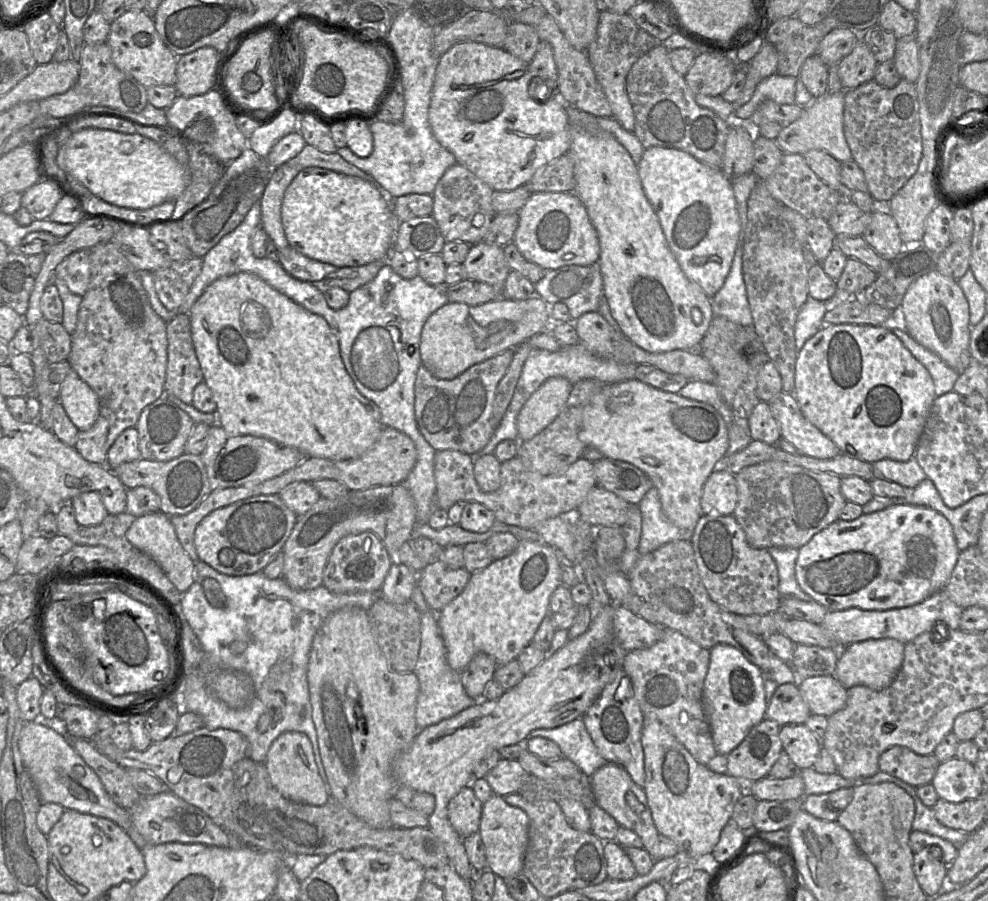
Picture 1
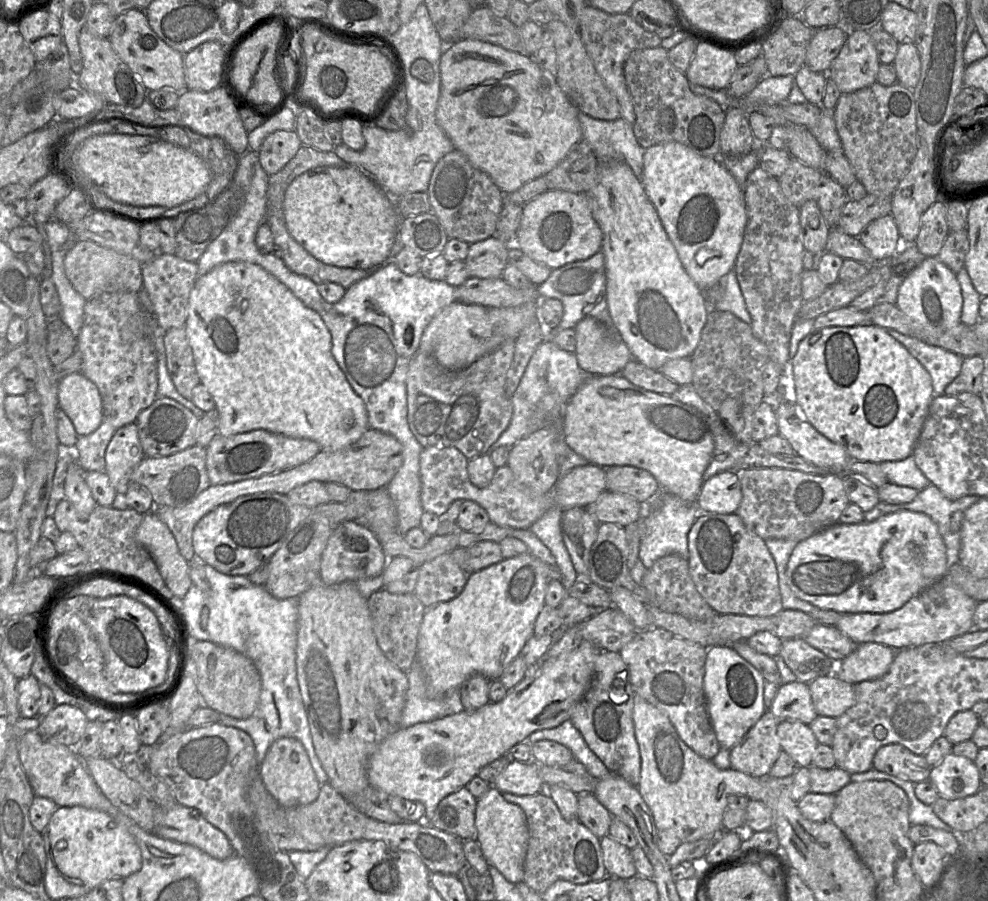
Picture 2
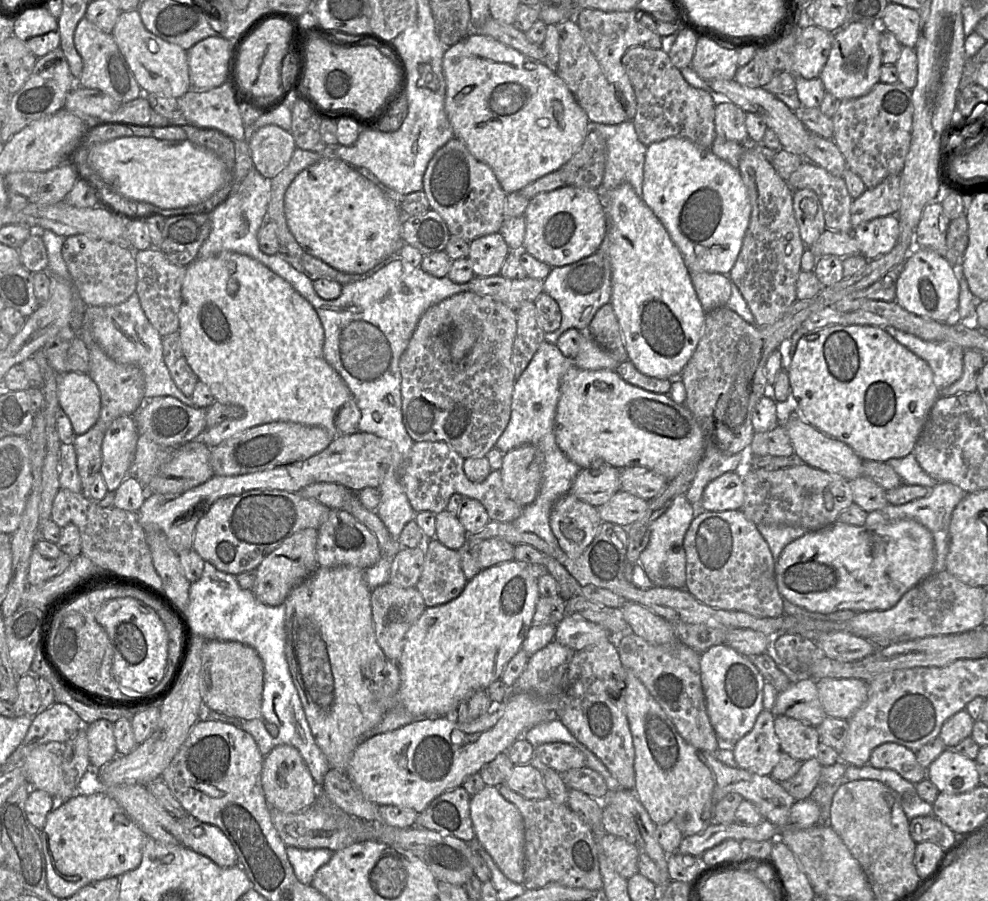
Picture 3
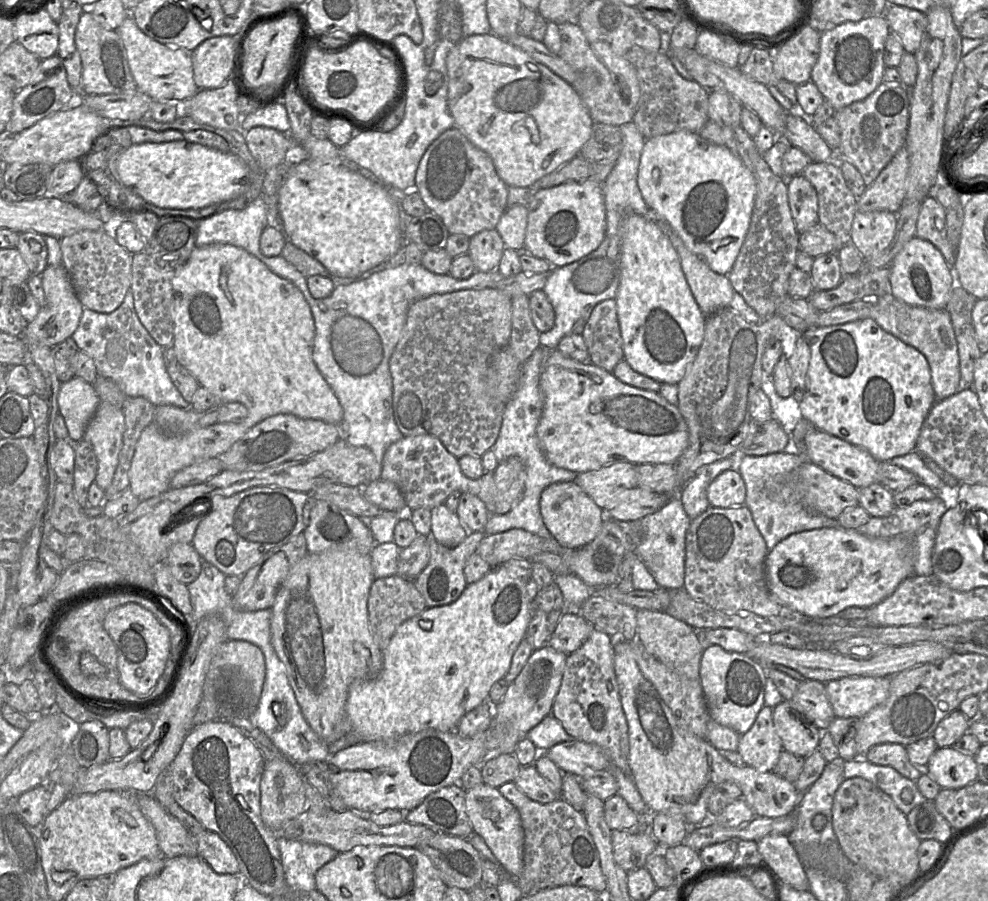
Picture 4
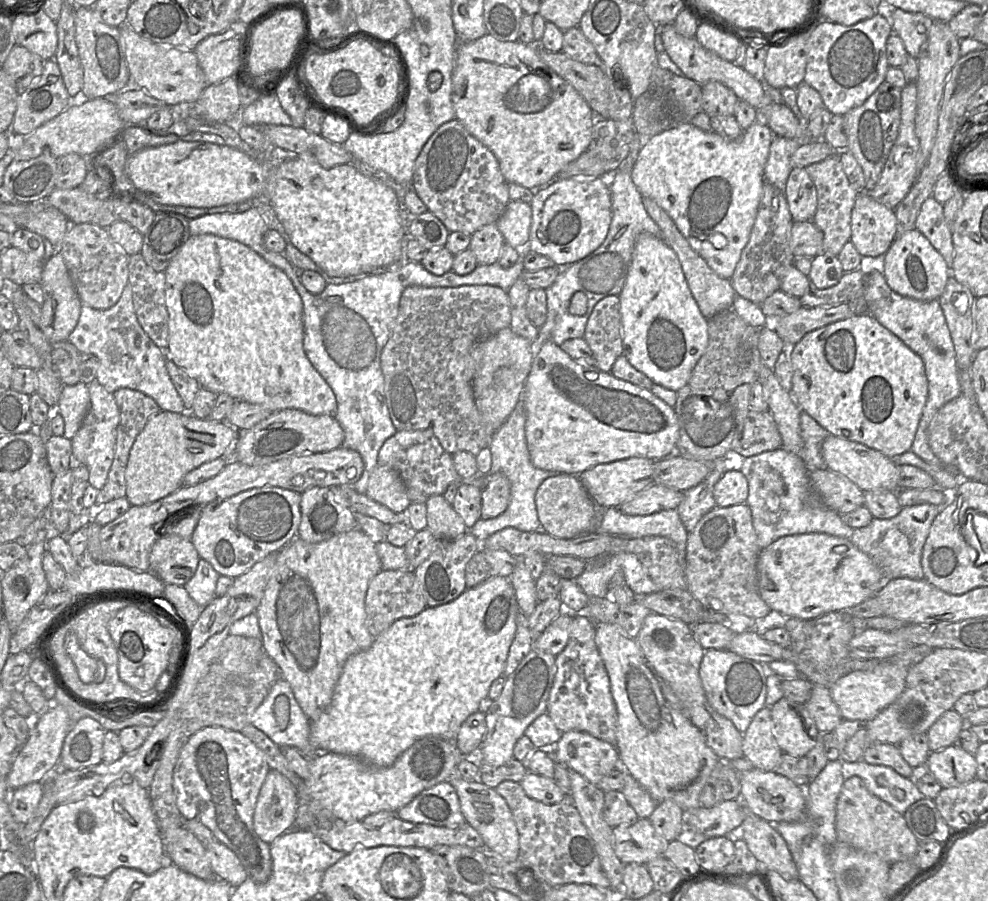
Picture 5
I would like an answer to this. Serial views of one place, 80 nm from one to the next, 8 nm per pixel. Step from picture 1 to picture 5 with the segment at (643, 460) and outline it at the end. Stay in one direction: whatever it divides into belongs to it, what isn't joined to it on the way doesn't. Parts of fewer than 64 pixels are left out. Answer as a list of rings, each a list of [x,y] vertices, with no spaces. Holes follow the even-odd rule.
[[[551,340],[545,341],[533,358],[522,392],[526,411],[525,436],[534,467],[558,474],[579,475],[599,464],[632,457],[659,461],[676,451],[679,424],[673,407],[650,390],[572,359]]]

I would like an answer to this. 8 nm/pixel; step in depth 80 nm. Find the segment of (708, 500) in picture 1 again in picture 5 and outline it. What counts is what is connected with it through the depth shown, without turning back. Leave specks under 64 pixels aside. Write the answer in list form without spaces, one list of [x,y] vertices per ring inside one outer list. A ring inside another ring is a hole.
[[[737,468],[725,471],[714,487],[714,498],[718,507],[744,504],[748,493],[748,481]]]

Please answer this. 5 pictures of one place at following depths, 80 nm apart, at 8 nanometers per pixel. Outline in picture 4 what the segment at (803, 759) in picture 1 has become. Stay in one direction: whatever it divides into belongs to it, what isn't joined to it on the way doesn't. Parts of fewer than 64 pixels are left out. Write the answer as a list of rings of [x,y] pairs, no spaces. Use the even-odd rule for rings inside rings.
[[[783,700],[773,708],[773,723],[781,740],[783,750],[799,757],[808,757],[819,748],[823,731],[811,719],[791,706],[789,701]]]

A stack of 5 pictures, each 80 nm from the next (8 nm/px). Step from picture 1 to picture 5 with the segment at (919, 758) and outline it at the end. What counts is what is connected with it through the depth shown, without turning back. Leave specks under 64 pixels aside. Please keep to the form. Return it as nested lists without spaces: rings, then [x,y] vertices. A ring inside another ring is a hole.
[[[890,743],[870,744],[862,759],[872,765],[884,765],[903,777],[915,777],[916,771],[902,757],[898,745]]]

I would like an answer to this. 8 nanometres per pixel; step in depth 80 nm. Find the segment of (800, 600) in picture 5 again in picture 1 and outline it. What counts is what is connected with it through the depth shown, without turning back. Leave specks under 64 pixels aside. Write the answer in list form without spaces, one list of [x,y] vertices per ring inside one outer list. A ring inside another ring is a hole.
[[[893,505],[871,514],[862,514],[859,518],[852,521],[838,519],[814,535],[808,543],[798,550],[798,557],[795,564],[797,582],[806,594],[811,596],[814,601],[826,607],[828,611],[847,610],[849,608],[885,611],[920,603],[931,595],[944,589],[951,577],[960,554],[950,522],[939,512],[928,507],[916,505]]]

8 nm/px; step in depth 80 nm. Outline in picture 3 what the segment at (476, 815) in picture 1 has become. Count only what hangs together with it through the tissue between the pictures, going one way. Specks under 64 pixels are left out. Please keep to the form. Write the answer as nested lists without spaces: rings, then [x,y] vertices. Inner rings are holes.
[[[461,786],[446,791],[433,799],[418,814],[416,825],[465,842],[476,835],[470,814],[471,795]]]

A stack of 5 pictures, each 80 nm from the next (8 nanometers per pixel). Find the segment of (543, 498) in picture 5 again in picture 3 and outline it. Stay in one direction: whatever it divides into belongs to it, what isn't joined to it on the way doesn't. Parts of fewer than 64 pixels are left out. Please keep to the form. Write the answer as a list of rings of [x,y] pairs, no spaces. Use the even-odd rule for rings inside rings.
[[[571,493],[554,504],[549,517],[549,525],[559,547],[572,560],[591,544],[601,523],[597,509]]]

